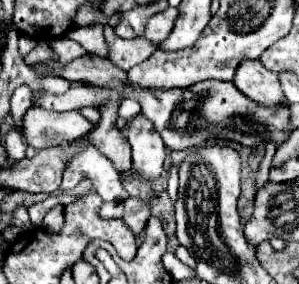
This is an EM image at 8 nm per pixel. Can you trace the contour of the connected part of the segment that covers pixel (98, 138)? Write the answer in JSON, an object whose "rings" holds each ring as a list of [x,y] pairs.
{"rings":[[[110,102],[102,106],[100,124],[90,132],[88,138],[102,154],[106,154],[114,162],[118,172],[126,172],[130,170],[130,152],[128,152],[126,140],[122,138],[122,134],[116,128],[118,106],[120,102]]]}

